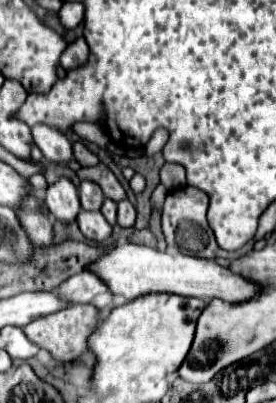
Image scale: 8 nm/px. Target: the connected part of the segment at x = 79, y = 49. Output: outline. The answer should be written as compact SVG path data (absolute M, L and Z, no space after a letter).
M78 37L72 43L68 43L68 47L64 49L64 53L60 57L60 65L64 69L72 69L72 67L86 63L86 57L88 57L88 45L86 45L84 37Z

